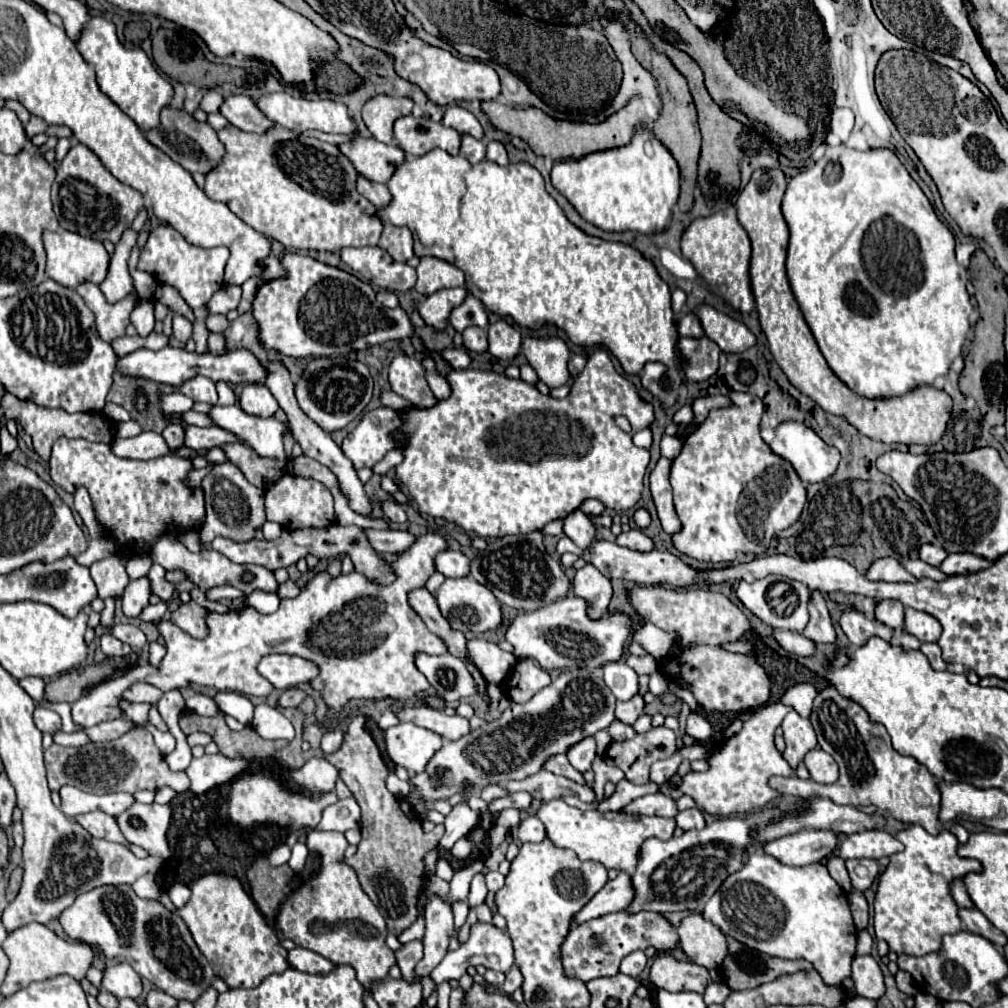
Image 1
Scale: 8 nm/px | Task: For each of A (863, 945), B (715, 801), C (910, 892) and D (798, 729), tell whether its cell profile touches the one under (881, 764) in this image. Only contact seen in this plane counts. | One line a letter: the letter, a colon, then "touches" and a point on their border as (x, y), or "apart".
A: apart
B: touches (777, 775)
C: touches (924, 828)
D: touches (814, 731)

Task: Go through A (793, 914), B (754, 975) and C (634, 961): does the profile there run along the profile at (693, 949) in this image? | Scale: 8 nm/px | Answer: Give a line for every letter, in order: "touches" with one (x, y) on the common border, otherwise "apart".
A: touches (713, 923)
B: touches (726, 949)
C: apart

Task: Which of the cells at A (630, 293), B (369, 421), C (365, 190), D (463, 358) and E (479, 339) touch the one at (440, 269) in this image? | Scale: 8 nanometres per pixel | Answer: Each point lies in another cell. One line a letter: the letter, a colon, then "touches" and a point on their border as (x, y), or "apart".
A: touches (448, 263)
B: apart
C: apart
D: apart
E: apart

